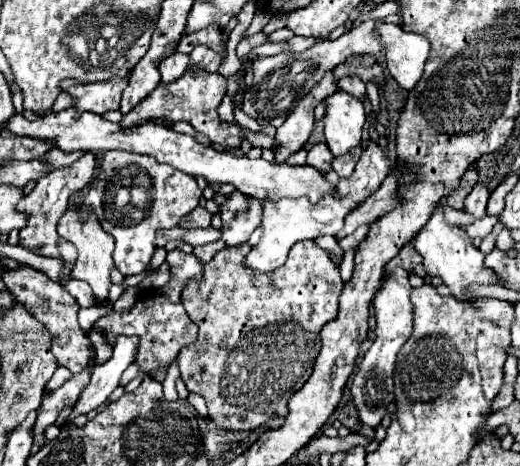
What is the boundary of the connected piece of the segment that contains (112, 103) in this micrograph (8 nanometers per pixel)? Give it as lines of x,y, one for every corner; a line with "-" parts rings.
63,79
59,83
61,91
73,97
73,109
77,111
75,117
79,117
85,111
99,113
99,115
107,111
117,111
125,85
127,85
127,79
95,83
95,85
81,85
75,79

